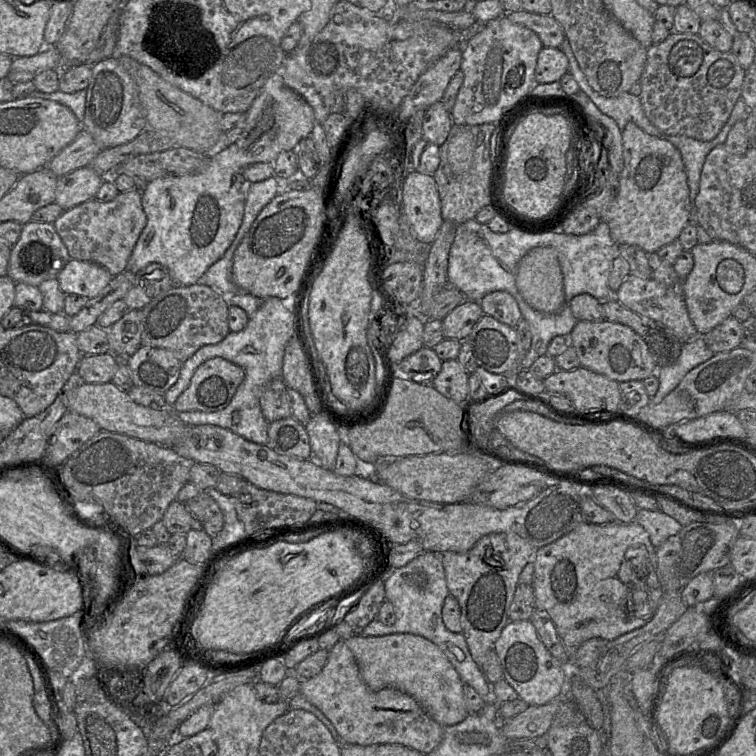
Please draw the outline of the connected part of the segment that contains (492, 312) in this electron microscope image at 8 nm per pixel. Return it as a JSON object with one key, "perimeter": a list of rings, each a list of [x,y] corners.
{"perimeter":[[[506,291],[488,293],[478,303],[484,314],[513,328],[522,317],[517,301]]]}

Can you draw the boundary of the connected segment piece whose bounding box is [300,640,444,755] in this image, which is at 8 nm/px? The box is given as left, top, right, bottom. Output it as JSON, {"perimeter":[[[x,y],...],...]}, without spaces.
{"perimeter":[[[343,640],[329,651],[328,660],[318,675],[301,680],[300,693],[331,721],[342,743],[361,746],[400,744],[428,755],[442,740],[444,727],[434,721],[411,696],[394,688],[372,691],[366,686],[360,676],[355,657]]]}

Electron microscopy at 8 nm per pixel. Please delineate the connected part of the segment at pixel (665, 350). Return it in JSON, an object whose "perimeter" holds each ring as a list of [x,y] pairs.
{"perimeter":[[[619,301],[602,305],[605,319],[633,329],[646,343],[657,368],[674,364],[681,354],[683,343],[663,324],[641,316]]]}

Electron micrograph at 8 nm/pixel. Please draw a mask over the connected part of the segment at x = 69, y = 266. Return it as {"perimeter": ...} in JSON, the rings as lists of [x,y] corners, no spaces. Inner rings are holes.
{"perimeter":[[[70,259],[57,276],[64,294],[77,294],[88,299],[96,297],[112,278],[104,267],[76,259]]]}

